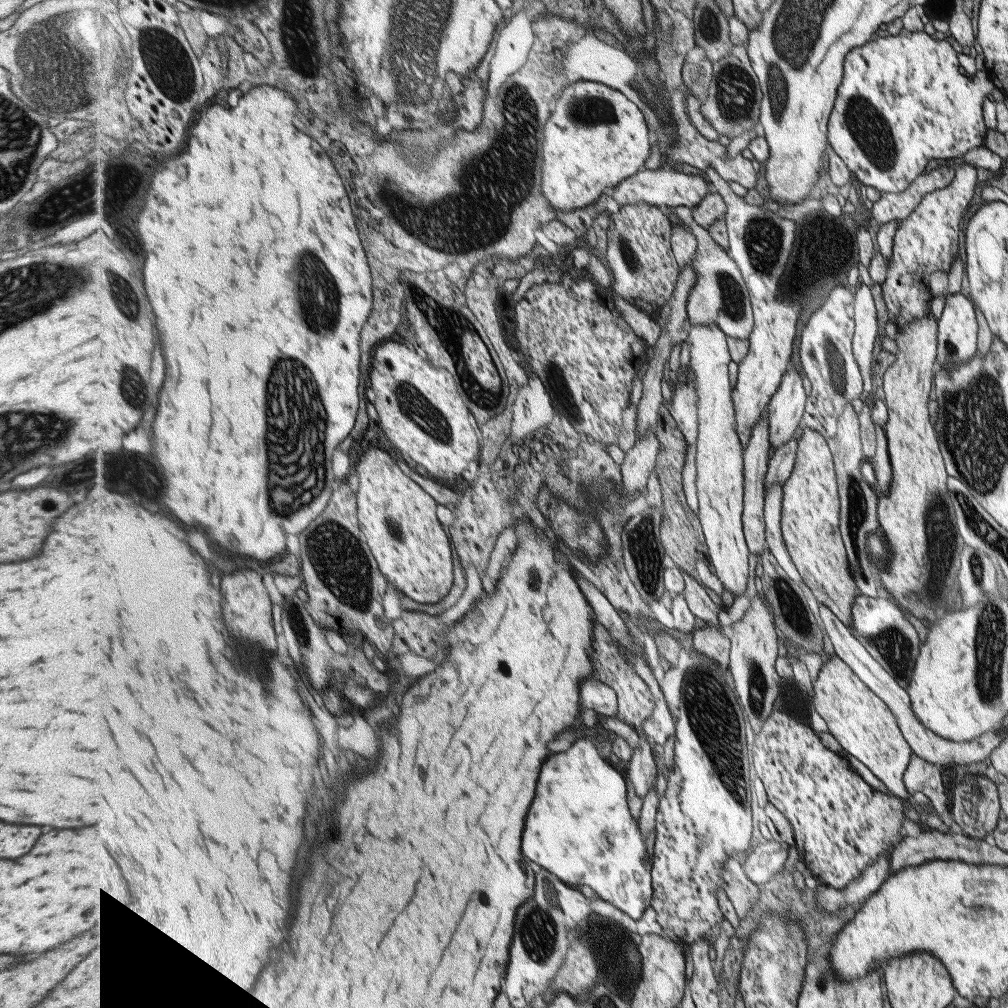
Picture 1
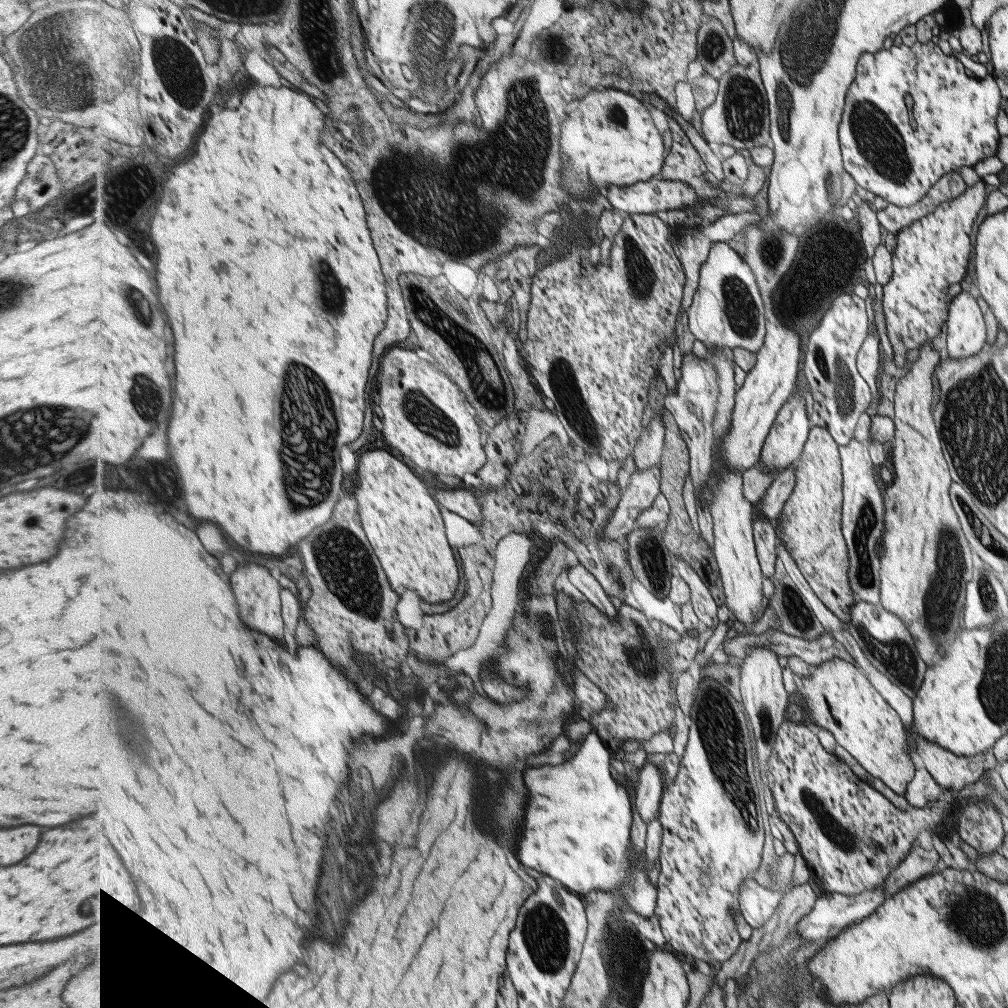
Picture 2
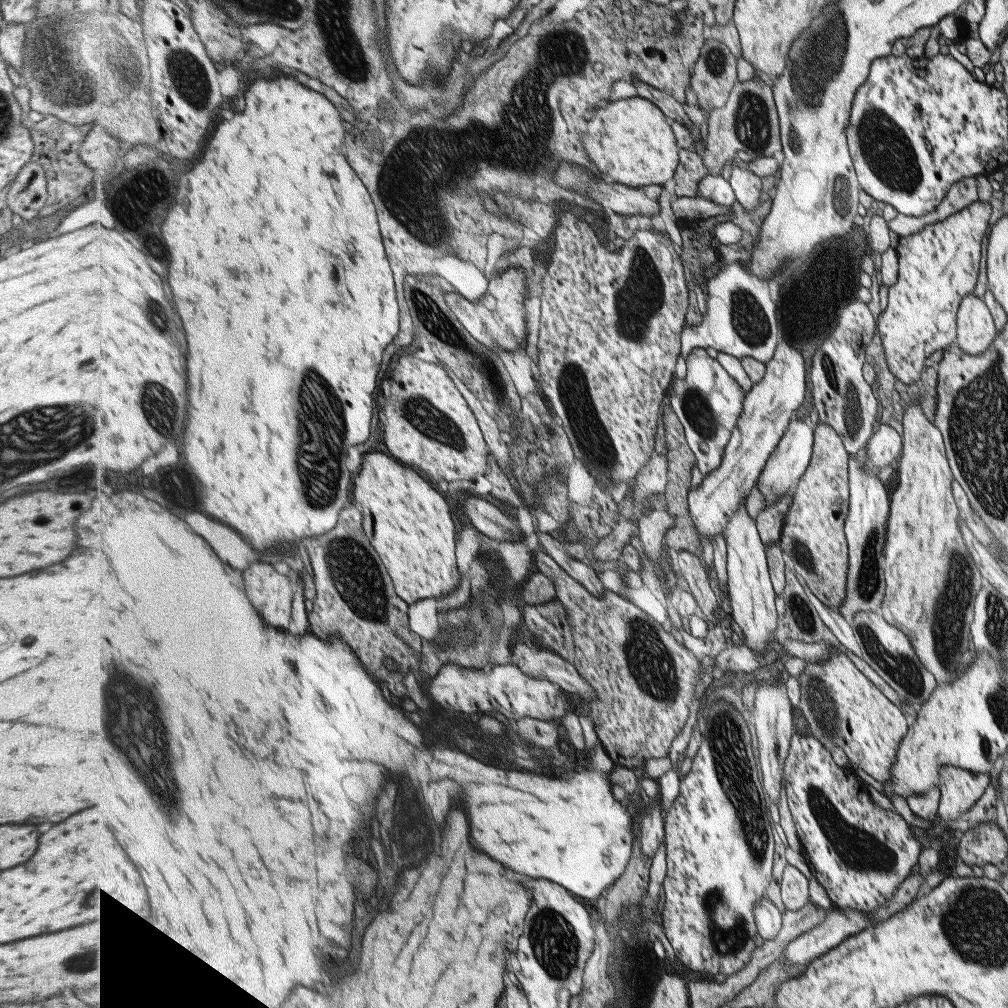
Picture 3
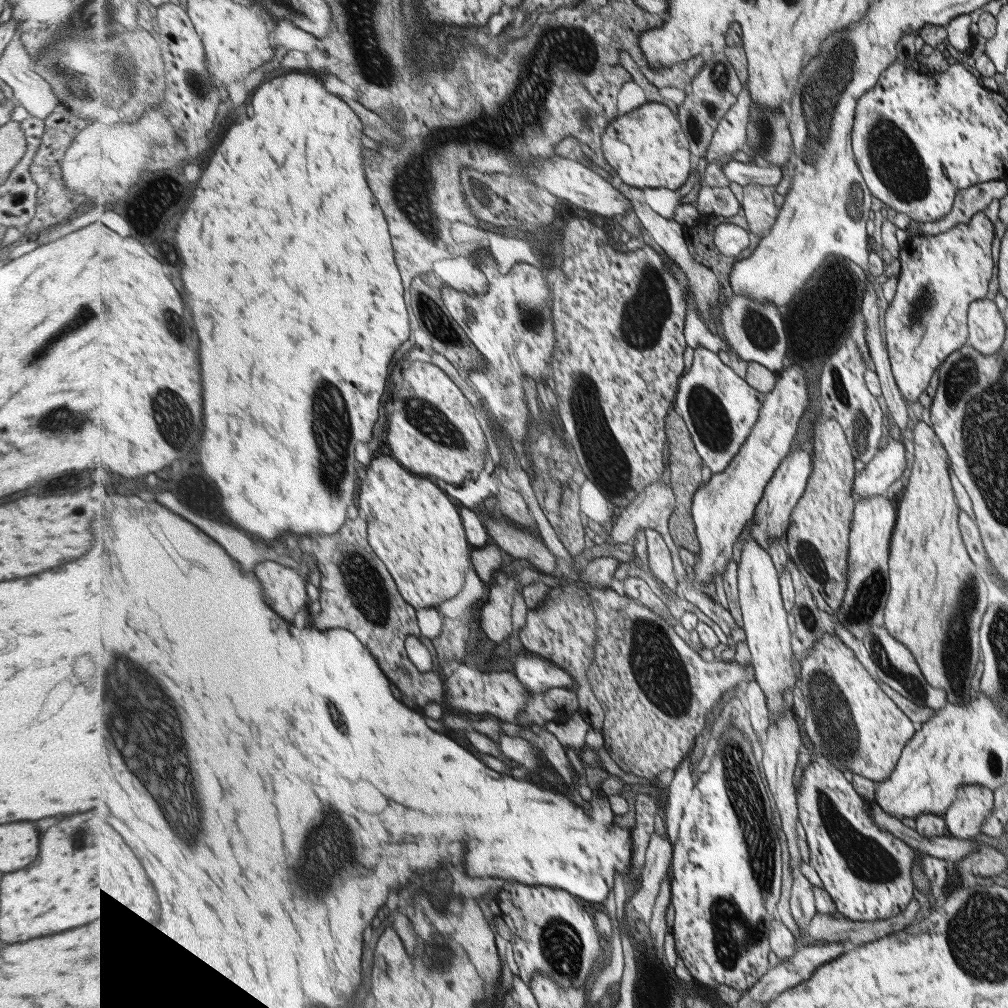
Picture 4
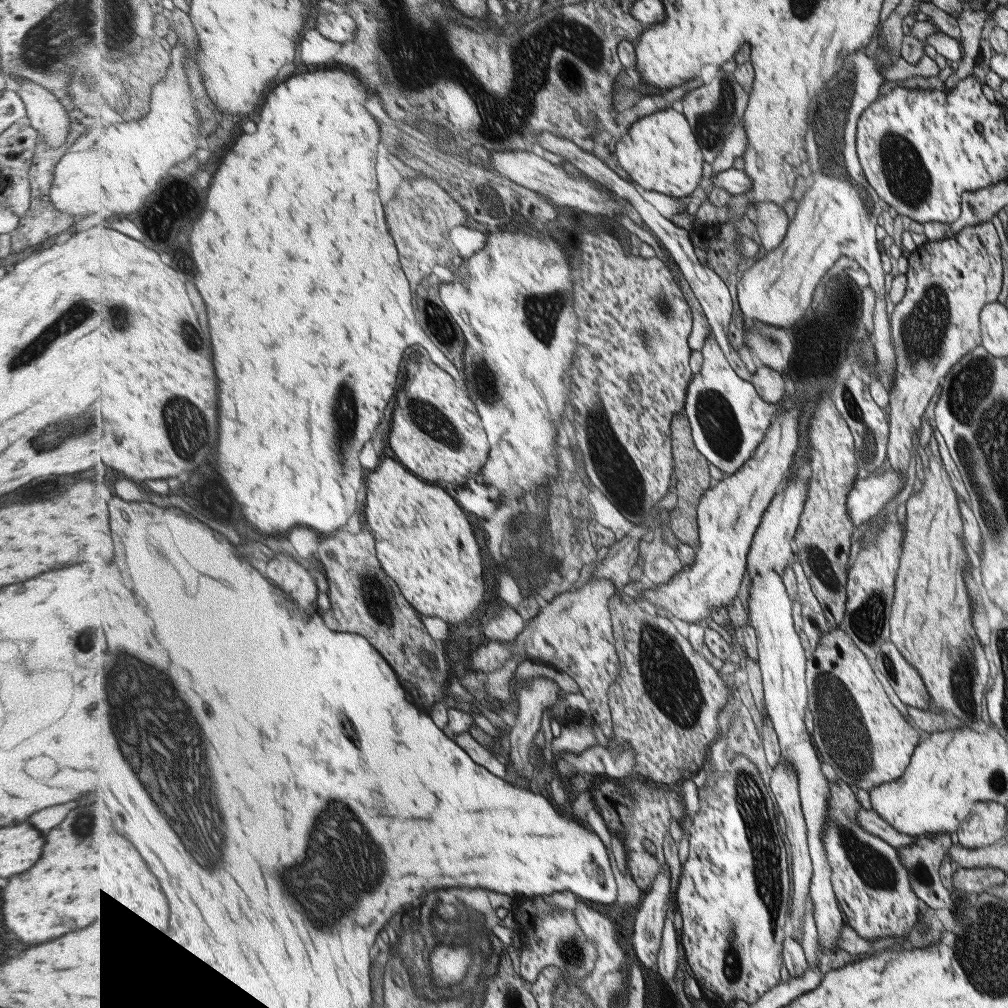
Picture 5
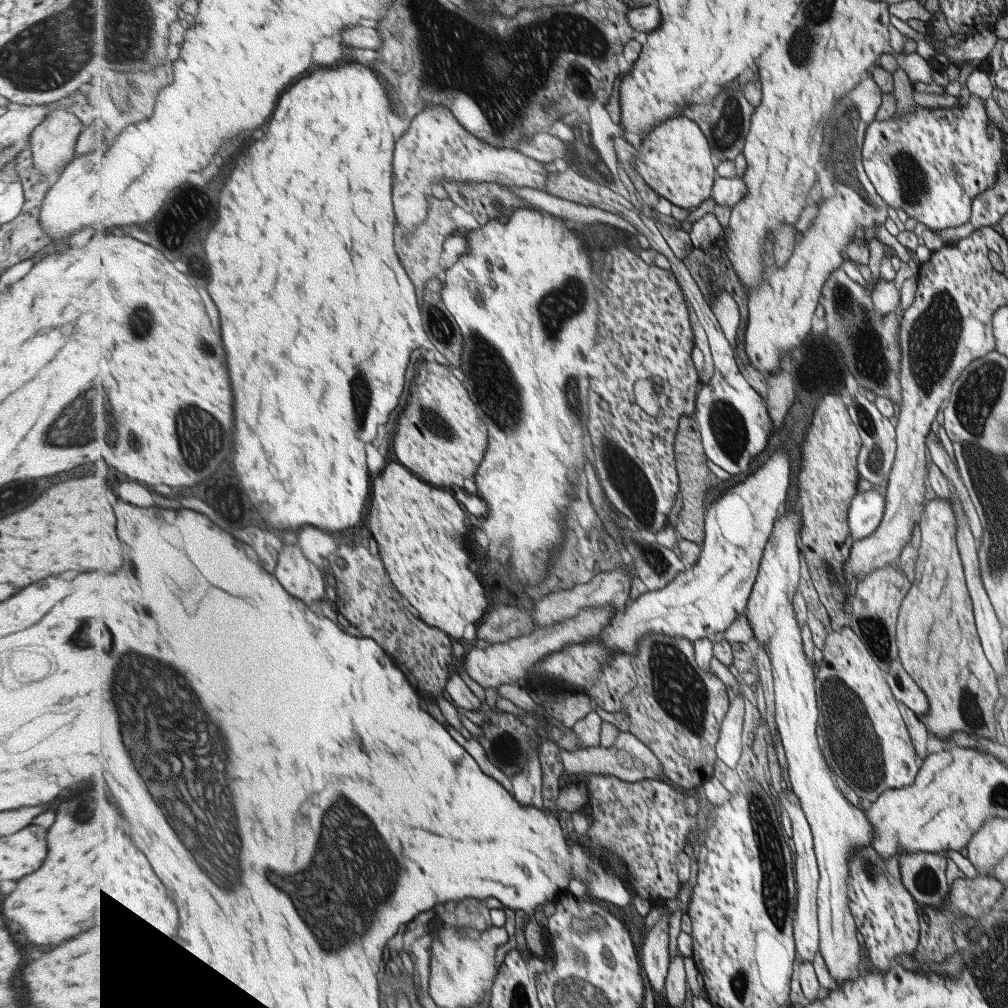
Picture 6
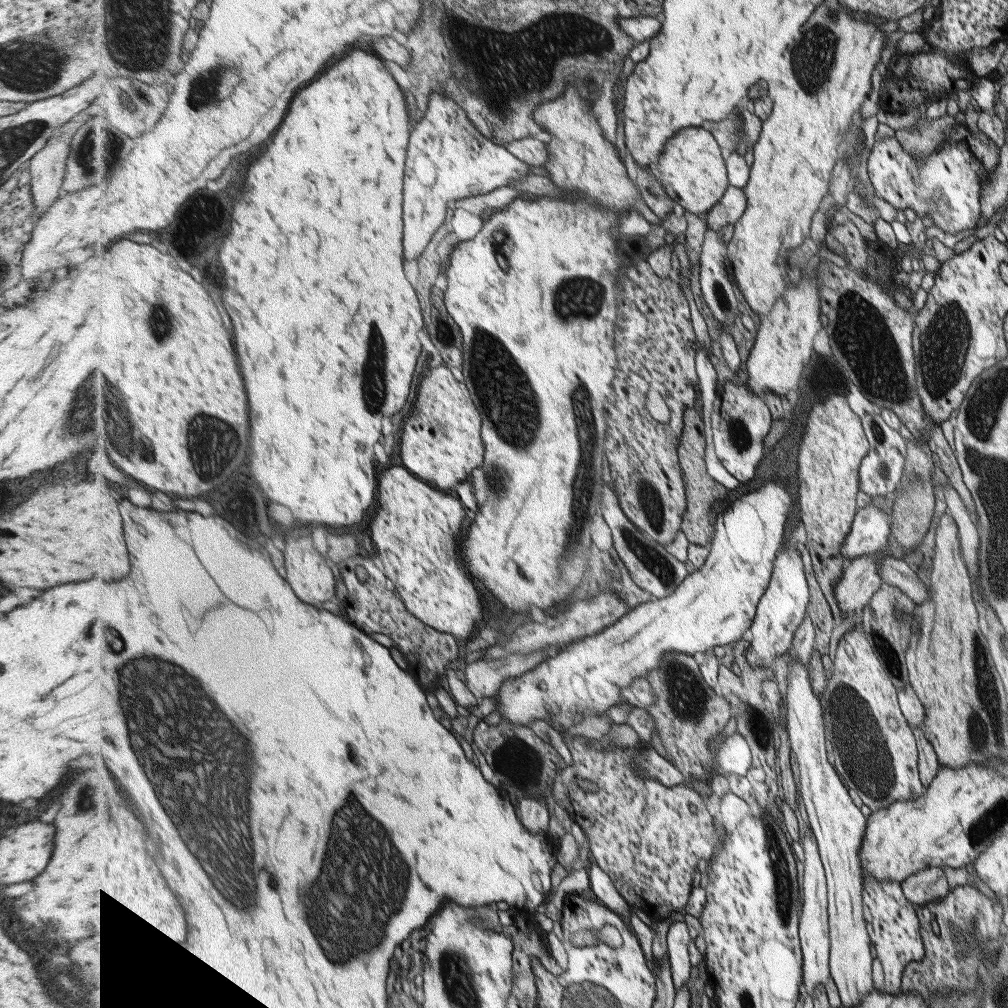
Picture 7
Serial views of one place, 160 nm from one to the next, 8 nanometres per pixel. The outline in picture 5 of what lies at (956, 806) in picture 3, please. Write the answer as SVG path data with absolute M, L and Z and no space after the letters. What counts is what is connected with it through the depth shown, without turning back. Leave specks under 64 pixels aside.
M976 802L968 817L961 820L956 830L957 842L965 848L989 846L1007 834L1005 827L1006 810L997 802Z

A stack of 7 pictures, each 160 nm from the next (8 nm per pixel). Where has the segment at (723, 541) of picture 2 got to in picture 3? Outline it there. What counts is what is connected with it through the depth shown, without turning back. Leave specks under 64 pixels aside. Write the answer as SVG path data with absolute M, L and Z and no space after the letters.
M744 504L740 506L735 516L729 518L723 536L727 542L727 570L729 574L729 600L731 618L742 627L742 638L746 645L755 652L768 648L767 644L773 639L773 631L777 628L777 612L775 612L775 594L767 574L765 548L759 538L758 522L748 513Z

